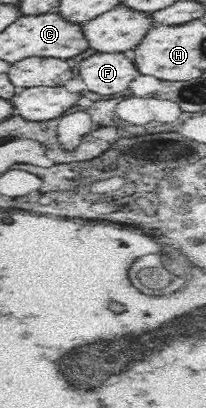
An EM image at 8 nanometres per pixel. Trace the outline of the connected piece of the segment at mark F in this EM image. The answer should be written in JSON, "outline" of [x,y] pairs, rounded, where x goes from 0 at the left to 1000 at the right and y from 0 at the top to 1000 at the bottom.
{"outline":[[[461,130],[393,147],[364,174],[427,221],[495,235],[597,230],[631,201],[680,184],[602,130]]]}

